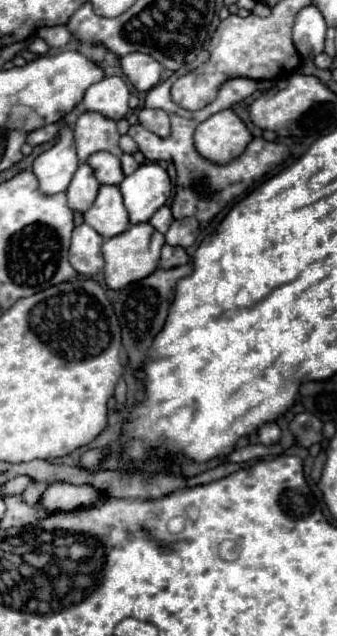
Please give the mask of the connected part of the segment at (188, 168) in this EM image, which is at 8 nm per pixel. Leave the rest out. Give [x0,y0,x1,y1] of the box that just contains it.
[128,50,290,222]

